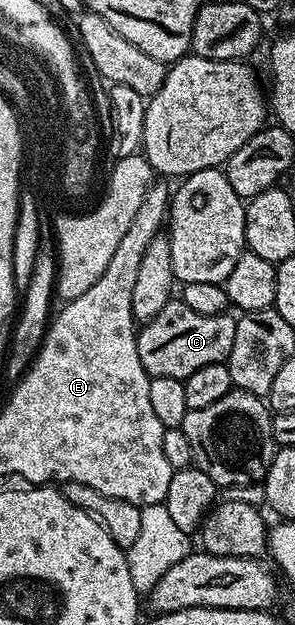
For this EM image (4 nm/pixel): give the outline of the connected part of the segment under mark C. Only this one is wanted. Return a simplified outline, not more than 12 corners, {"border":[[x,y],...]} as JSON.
{"border":[[180,301],[137,332],[151,377],[225,363],[237,319]]}

